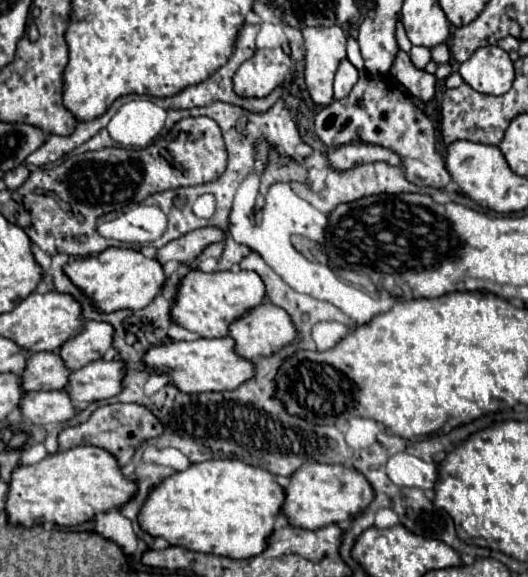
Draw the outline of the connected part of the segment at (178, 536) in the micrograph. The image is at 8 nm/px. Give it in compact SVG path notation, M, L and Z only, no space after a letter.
M218 459L194 463L184 471L174 473L164 479L148 497L140 511L140 525L154 537L164 537L170 545L180 545L200 553L214 553L230 559L248 559L266 549L270 533L274 533L276 517L282 513L286 493L284 487L276 483L274 475L266 469L246 465L238 459Z

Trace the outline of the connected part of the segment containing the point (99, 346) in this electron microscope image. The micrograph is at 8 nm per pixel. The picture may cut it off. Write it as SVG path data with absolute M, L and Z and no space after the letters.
M86 321L84 331L66 341L58 353L70 369L82 369L90 361L100 359L100 355L112 349L110 341L114 341L114 327L110 323Z

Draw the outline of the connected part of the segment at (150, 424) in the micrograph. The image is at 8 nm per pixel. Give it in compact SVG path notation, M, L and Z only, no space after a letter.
M116 403L116 405L106 405L106 407L96 409L92 413L92 417L82 425L66 427L60 433L58 443L60 443L62 449L72 449L72 447L78 447L78 445L96 445L96 447L102 447L102 449L110 451L118 459L120 465L126 465L126 463L132 461L136 449L142 443L146 443L148 439L160 437L162 429L164 429L162 421L158 421L158 417L154 417L154 413L150 413L150 409L146 409L144 405Z

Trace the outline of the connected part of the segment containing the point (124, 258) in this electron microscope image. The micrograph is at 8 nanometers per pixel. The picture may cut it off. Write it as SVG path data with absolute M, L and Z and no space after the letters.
M108 247L96 257L74 259L64 267L64 273L72 279L74 285L78 285L88 297L96 301L100 311L106 313L118 309L144 309L150 305L150 301L154 301L166 283L162 263L130 247Z

